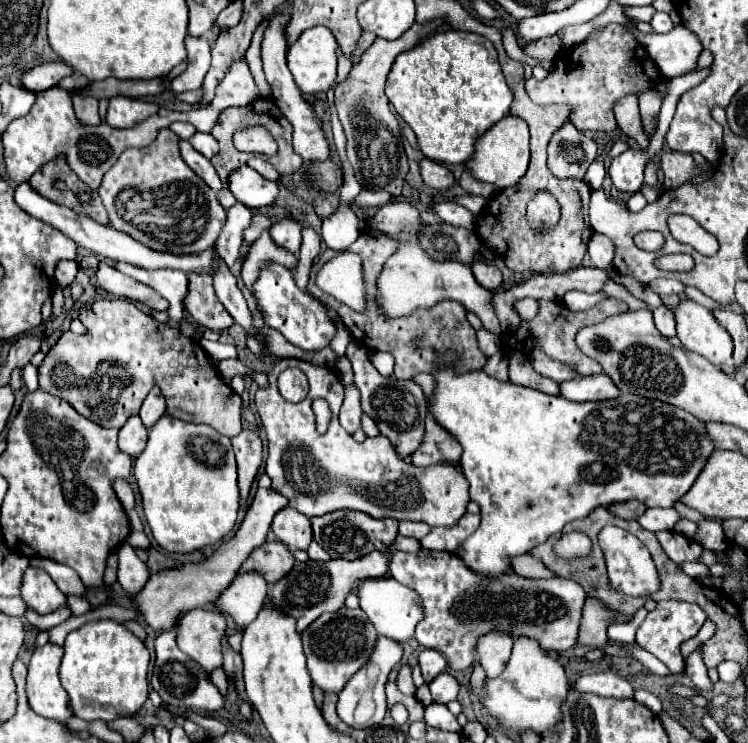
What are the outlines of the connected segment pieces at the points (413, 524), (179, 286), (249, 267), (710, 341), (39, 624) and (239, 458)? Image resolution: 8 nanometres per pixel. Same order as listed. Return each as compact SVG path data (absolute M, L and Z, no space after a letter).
M400 521L400 535L422 539L430 532L430 527L420 521Z
M116 263L114 267L130 277L134 277L136 281L150 285L154 291L158 291L170 303L168 325L178 329L178 321L184 317L184 299L186 299L186 289L188 289L188 275L186 273L172 271L172 269L146 271L136 265L128 265L128 263Z
M268 231L262 233L262 237L250 247L248 257L242 265L242 279L244 285L252 291L254 281L258 279L258 273L262 271L262 267L266 265L286 265L288 269L296 269L298 267L298 257L280 249L278 245L274 245L274 241L270 239Z
M682 299L676 307L678 339L688 349L706 357L714 365L722 365L732 357L730 333L718 325L714 315L692 299Z
M64 605L60 609L56 609L54 613L48 613L48 615L38 615L36 611L26 611L26 619L30 625L34 625L38 631L48 631L56 625L60 625L62 621L66 621L70 617L70 609Z
M244 429L240 435L232 439L236 463L238 463L238 487L240 487L240 499L246 501L250 493L250 485L258 473L258 467L262 465L262 441L256 431Z

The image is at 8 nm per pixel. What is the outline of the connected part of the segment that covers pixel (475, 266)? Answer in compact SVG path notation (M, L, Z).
M472 263L472 273L476 277L476 281L486 287L488 291L494 291L502 285L502 273L496 265L490 263Z

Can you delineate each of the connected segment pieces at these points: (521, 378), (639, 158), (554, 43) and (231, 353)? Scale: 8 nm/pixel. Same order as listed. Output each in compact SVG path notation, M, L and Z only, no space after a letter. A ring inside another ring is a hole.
M514 353L514 355L508 355L508 359L510 359L510 371L508 371L510 373L510 383L524 385L524 387L548 393L548 395L558 395L558 383L538 375L532 369L528 357L522 357L522 355Z
M626 149L616 159L612 159L608 173L612 177L612 183L618 191L636 193L640 191L644 183L644 165L648 155L636 149Z
M554 35L554 37L546 37L548 43L534 43L534 45L526 45L522 47L522 51L530 57L556 57L558 51L562 49L562 43L560 39Z
M202 341L202 347L206 349L206 353L210 357L214 357L216 361L222 361L222 359L238 359L238 351L234 345L226 345L226 343L220 343L220 341Z

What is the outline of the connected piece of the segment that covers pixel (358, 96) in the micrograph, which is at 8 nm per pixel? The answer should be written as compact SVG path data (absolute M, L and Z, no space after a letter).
M434 21L432 25L420 25L414 23L402 37L396 41L386 41L386 39L376 39L374 45L362 55L360 63L352 67L348 79L336 87L334 93L334 105L338 111L338 119L344 127L346 135L346 153L348 161L352 163L356 171L356 179L364 189L378 191L384 189L392 197L402 195L402 185L408 173L408 159L402 147L402 137L400 137L400 125L396 115L390 111L388 97L384 95L384 83L390 73L390 67L394 59L416 47L424 37L430 35L430 29L438 29L442 23Z

